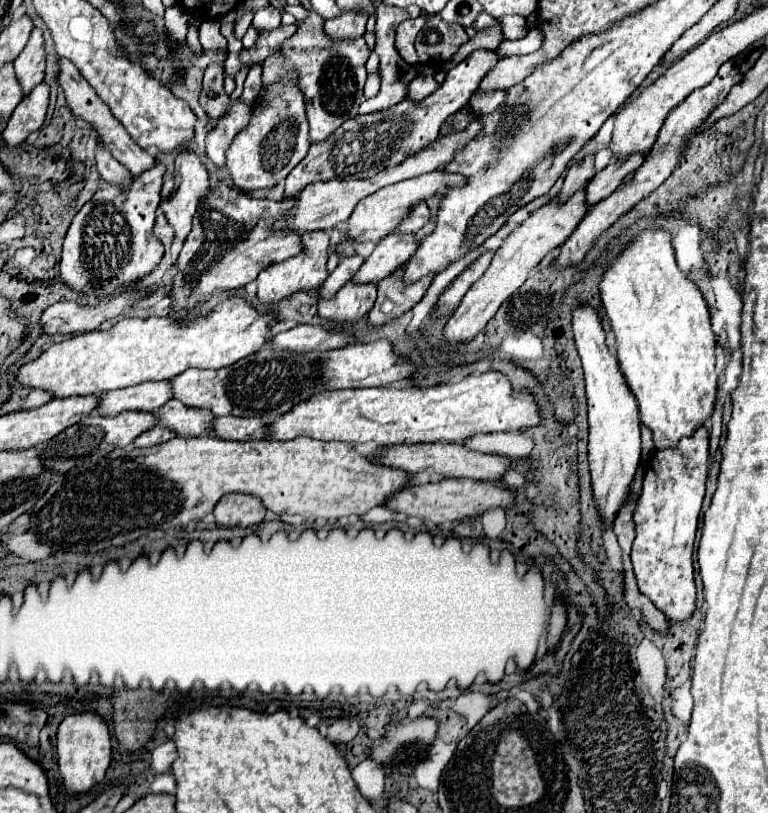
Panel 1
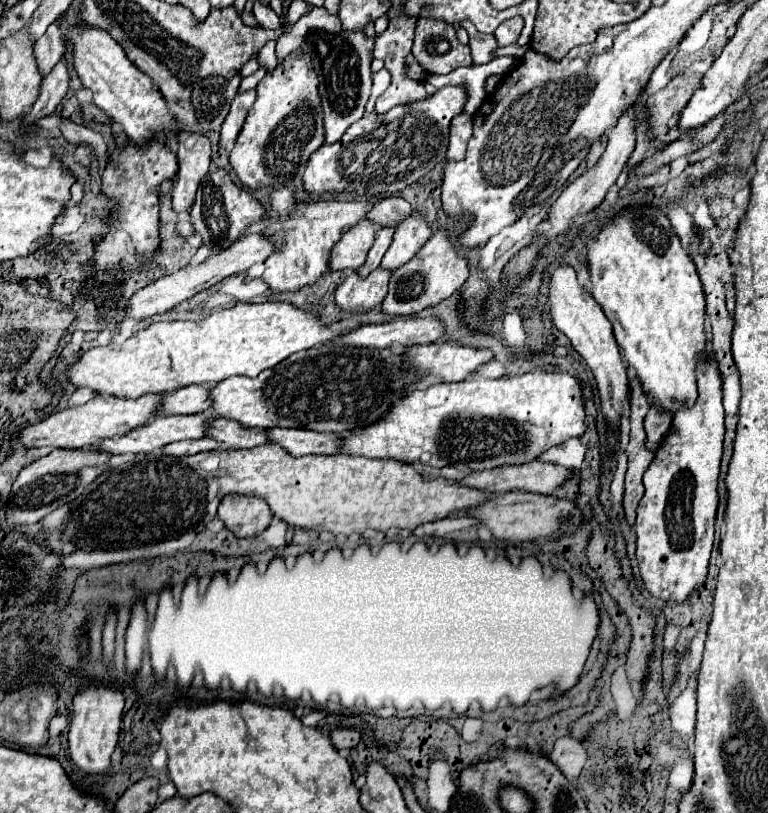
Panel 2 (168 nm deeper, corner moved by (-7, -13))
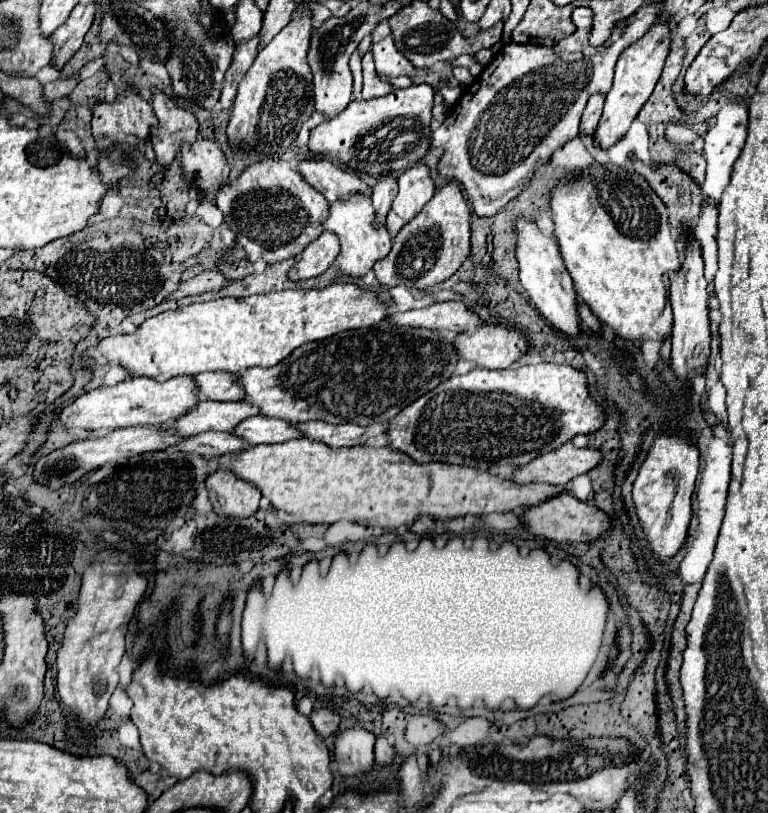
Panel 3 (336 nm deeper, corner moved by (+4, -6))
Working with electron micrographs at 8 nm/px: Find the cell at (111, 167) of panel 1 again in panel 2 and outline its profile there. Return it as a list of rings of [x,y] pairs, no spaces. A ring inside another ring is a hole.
[[[61,120],[61,132],[63,132],[65,140],[75,146],[79,146],[79,144],[91,146],[91,150],[99,162],[99,170],[103,172],[105,164],[109,164],[109,148],[107,148],[107,140],[99,132],[91,130],[89,126],[83,126],[83,124],[73,124],[69,120]]]

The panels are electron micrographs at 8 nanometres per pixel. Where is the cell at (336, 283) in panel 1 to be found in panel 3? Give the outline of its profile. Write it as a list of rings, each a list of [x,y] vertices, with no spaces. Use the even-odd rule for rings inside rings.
[[[392,175],[390,177],[380,177],[372,185],[372,205],[376,209],[376,221],[378,223],[382,223],[386,219],[396,193],[398,193],[398,183]]]

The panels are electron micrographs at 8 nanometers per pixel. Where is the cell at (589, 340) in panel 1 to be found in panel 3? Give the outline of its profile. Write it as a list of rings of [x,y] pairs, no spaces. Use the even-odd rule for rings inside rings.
[[[518,217],[514,221],[514,231],[516,231],[516,259],[518,259],[518,273],[520,273],[520,283],[526,289],[530,301],[536,305],[540,315],[548,319],[556,329],[564,331],[566,335],[578,335],[580,331],[580,319],[578,319],[578,309],[576,309],[576,291],[572,277],[568,275],[564,261],[560,257],[558,243],[552,237],[546,237],[534,223],[532,219]]]

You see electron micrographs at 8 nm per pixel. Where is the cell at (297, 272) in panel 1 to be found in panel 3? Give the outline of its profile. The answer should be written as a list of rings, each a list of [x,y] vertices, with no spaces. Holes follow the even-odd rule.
[[[272,157],[252,163],[236,181],[222,185],[216,203],[228,227],[236,233],[238,243],[246,249],[248,261],[262,259],[266,263],[276,263],[300,255],[306,245],[324,231],[322,221],[328,217],[328,201],[324,195],[308,185],[302,173],[290,167],[288,161]]]

